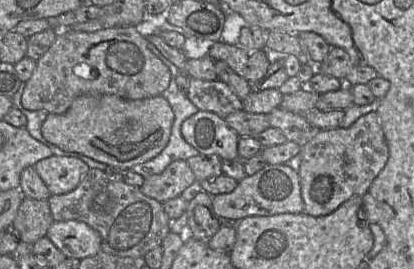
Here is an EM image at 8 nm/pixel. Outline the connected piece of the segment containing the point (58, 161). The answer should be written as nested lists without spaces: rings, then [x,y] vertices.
[[[56,155],[38,161],[33,167],[51,195],[66,194],[74,190],[90,169],[80,159]]]

